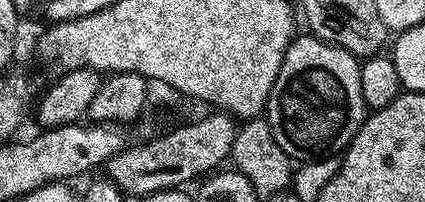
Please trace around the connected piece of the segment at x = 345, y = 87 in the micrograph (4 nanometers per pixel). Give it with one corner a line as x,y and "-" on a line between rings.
309,33
299,34
288,45
288,49
284,53
284,61
280,65
280,73
276,77
276,81
272,85
272,93
266,102
264,118
268,126
271,127
272,135
275,138
276,144
280,145
284,153
292,161
309,161
324,159
330,156
341,156
349,147
350,143
356,137
356,133
361,129
366,121
368,108
364,101
364,93
360,93
360,59
359,56
348,53
344,49
340,49
331,43
325,43
323,39
317,39
315,35

